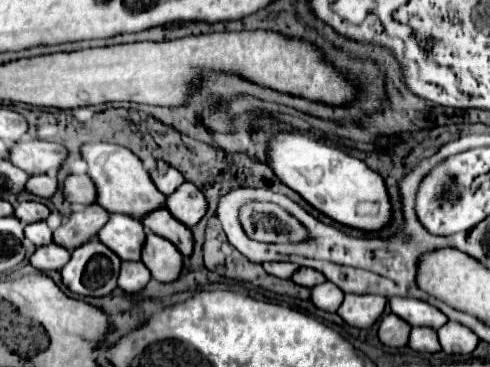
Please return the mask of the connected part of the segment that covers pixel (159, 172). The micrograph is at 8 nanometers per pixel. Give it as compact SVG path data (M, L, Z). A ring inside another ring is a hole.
M158 162L158 166L156 166L156 170L152 170L150 172L150 176L152 176L152 180L154 180L154 184L156 184L156 188L162 192L162 194L172 194L180 184L184 184L186 180L184 180L184 176L176 170L176 168L172 168L172 166L168 166L166 162Z

